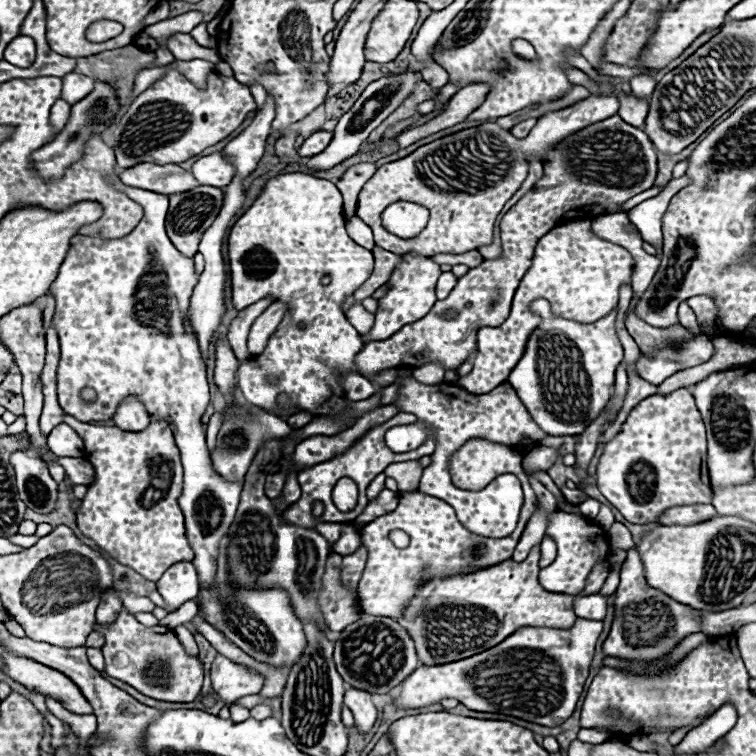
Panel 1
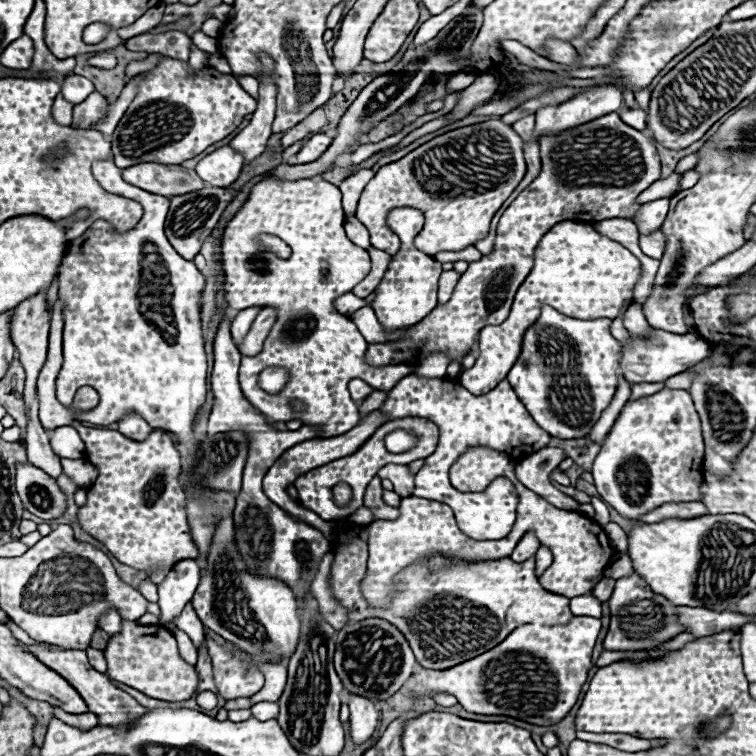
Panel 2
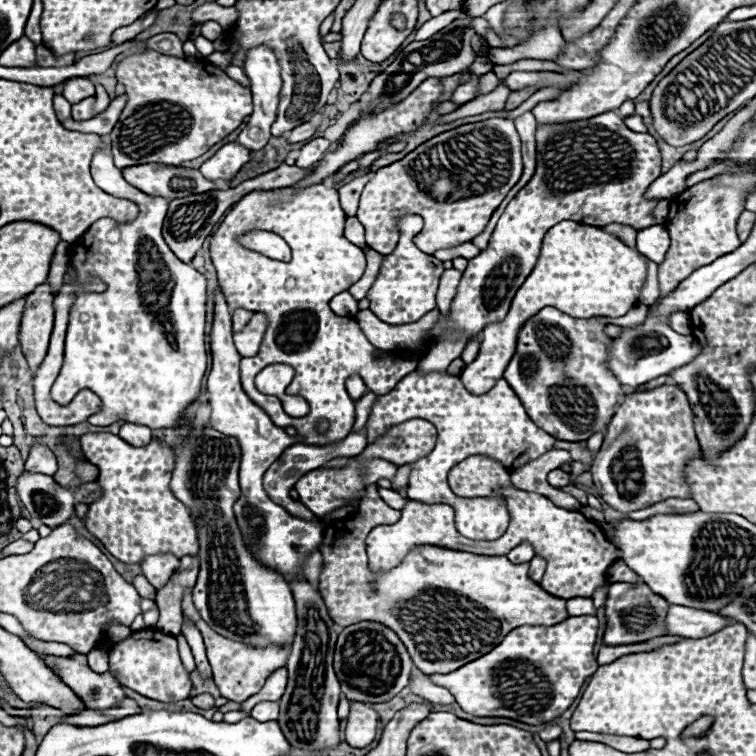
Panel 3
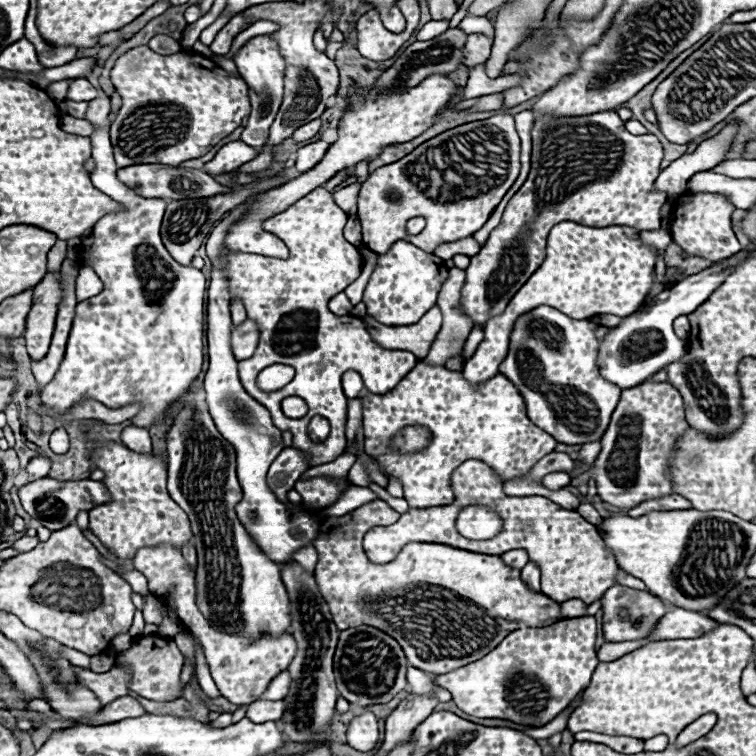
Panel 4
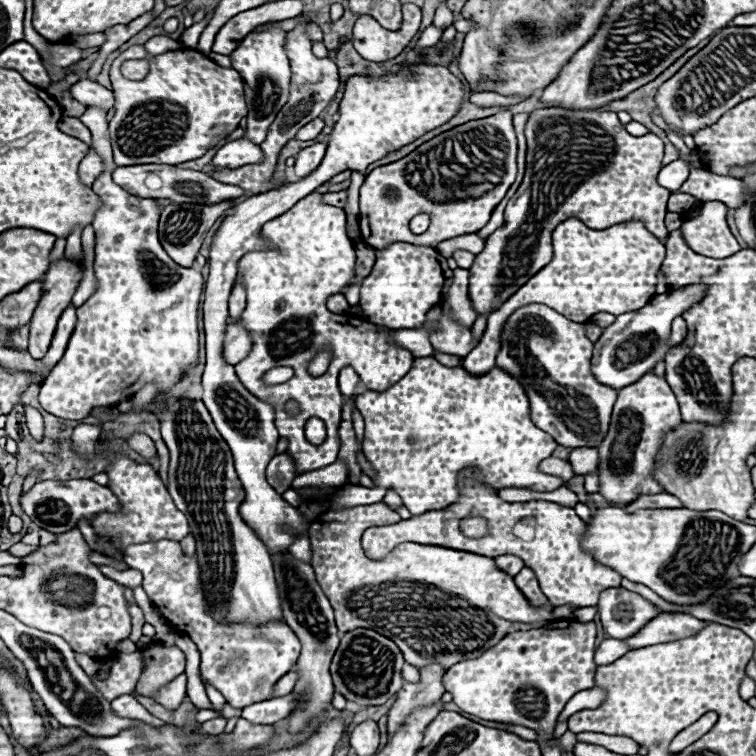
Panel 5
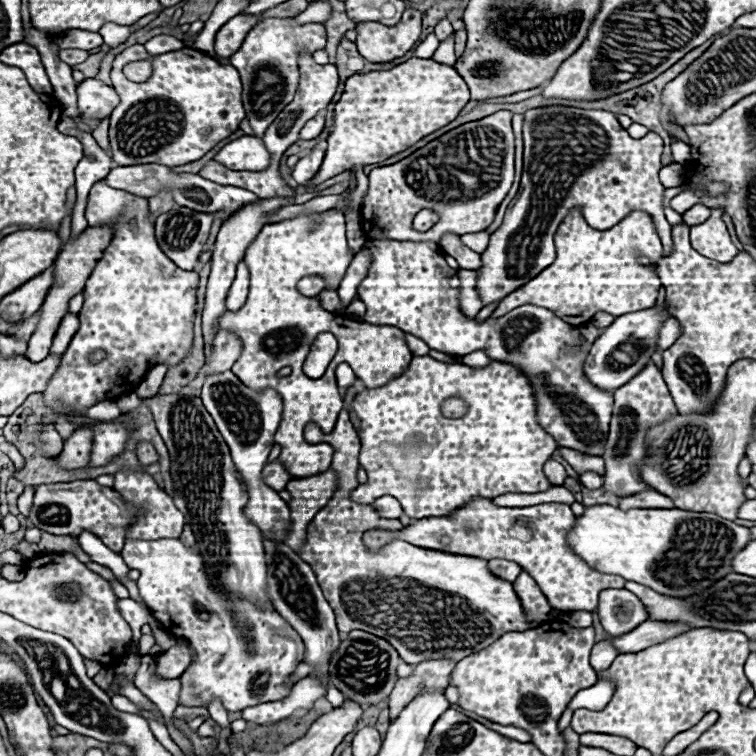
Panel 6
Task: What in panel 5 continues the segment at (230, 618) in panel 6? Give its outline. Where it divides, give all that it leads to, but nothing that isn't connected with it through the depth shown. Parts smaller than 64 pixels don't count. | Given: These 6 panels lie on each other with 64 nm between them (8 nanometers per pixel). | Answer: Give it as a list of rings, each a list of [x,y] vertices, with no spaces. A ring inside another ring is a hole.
[[[174,540],[128,546],[122,558],[130,568],[142,572],[142,588],[160,614],[172,626],[178,626],[176,632],[188,634],[198,646],[202,654],[202,682],[208,682],[220,690],[226,702],[234,708],[244,708],[272,696],[274,684],[292,670],[300,654],[300,642],[286,624],[266,622],[252,628],[244,624],[222,624],[212,620],[208,614],[208,602],[204,600],[204,592],[200,588],[198,560],[188,558]]]

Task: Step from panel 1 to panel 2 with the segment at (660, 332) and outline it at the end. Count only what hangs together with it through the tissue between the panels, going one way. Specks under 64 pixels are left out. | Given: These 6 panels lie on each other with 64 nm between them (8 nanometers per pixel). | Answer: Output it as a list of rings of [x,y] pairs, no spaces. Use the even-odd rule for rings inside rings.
[[[632,304],[626,310],[626,314],[624,314],[624,326],[626,326],[626,330],[632,336],[640,336],[640,338],[646,338],[648,330],[650,330],[650,326],[648,326],[648,322],[646,322],[646,318],[644,318],[644,314],[642,314],[638,304]]]

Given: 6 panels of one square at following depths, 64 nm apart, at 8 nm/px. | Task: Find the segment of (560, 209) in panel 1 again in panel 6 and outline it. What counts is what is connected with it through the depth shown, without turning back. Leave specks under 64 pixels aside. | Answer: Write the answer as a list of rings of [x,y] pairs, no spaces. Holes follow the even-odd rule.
[[[544,106],[534,108],[524,114],[524,172],[522,172],[522,184],[520,194],[514,202],[514,206],[508,206],[502,226],[490,236],[488,250],[484,250],[482,266],[476,270],[478,280],[478,296],[482,300],[482,306],[500,302],[512,290],[518,290],[528,280],[532,280],[536,274],[540,274],[544,268],[548,268],[554,260],[554,242],[552,236],[558,228],[558,224],[572,212],[582,210],[584,220],[596,228],[596,230],[608,230],[616,226],[622,218],[626,218],[630,212],[640,210],[650,214],[656,232],[660,236],[663,245],[664,256],[672,250],[672,238],[670,238],[670,224],[664,218],[664,186],[658,180],[658,172],[662,168],[660,156],[662,156],[664,142],[658,134],[648,132],[644,138],[636,140],[630,138],[628,132],[620,126],[616,120],[616,114],[606,110],[582,110],[582,108],[570,108],[570,106]]]

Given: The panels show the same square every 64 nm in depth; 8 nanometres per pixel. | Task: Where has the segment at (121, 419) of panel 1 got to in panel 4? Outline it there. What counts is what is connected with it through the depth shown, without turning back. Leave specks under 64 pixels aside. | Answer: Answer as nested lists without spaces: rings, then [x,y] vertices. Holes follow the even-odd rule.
[[[126,426],[122,430],[122,442],[130,448],[130,450],[138,450],[138,452],[148,452],[152,450],[152,440],[146,428],[138,428],[138,426]]]

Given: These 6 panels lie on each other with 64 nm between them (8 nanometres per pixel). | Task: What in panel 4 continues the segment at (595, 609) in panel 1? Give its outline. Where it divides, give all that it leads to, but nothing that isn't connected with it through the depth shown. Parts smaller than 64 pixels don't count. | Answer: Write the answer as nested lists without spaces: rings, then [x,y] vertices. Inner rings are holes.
[[[574,598],[574,600],[568,600],[562,604],[562,614],[564,614],[564,618],[578,618],[578,616],[586,614],[586,608],[588,608],[586,602]]]

